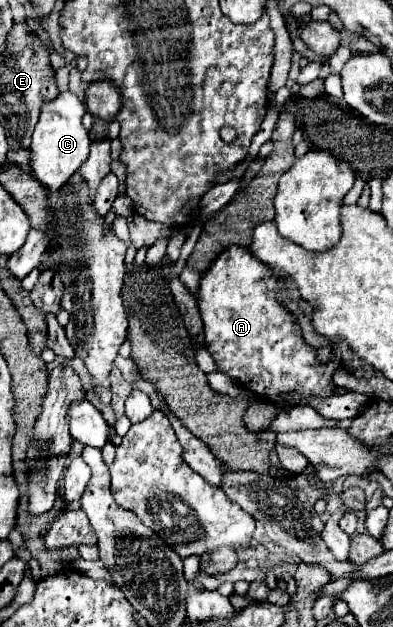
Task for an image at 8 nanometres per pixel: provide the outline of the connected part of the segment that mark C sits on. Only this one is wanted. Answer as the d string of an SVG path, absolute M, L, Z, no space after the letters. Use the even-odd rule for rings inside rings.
M70 91L58 93L56 99L46 99L42 103L40 119L32 133L32 173L34 177L48 187L50 191L58 191L66 179L86 161L90 137L82 125L82 115L86 113L84 103Z

